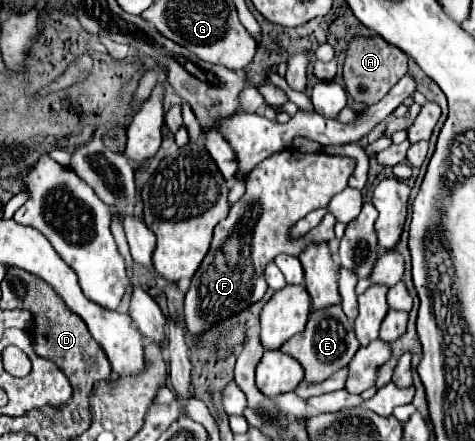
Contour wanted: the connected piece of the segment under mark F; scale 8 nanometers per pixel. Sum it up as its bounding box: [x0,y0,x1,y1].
[185,147,353,341]

